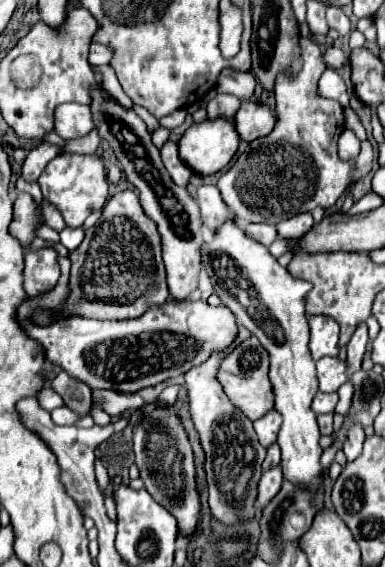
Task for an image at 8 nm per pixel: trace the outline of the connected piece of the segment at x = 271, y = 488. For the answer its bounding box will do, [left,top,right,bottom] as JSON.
[258,468,282,506]

